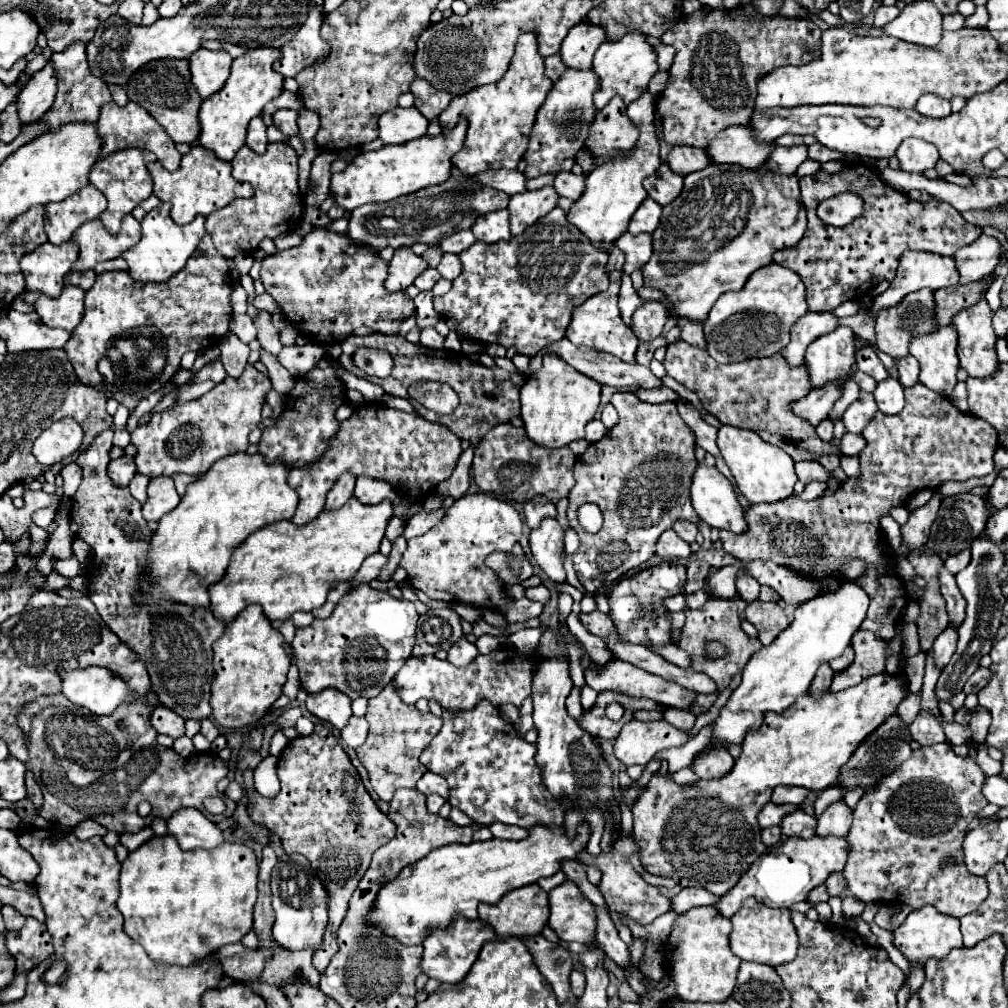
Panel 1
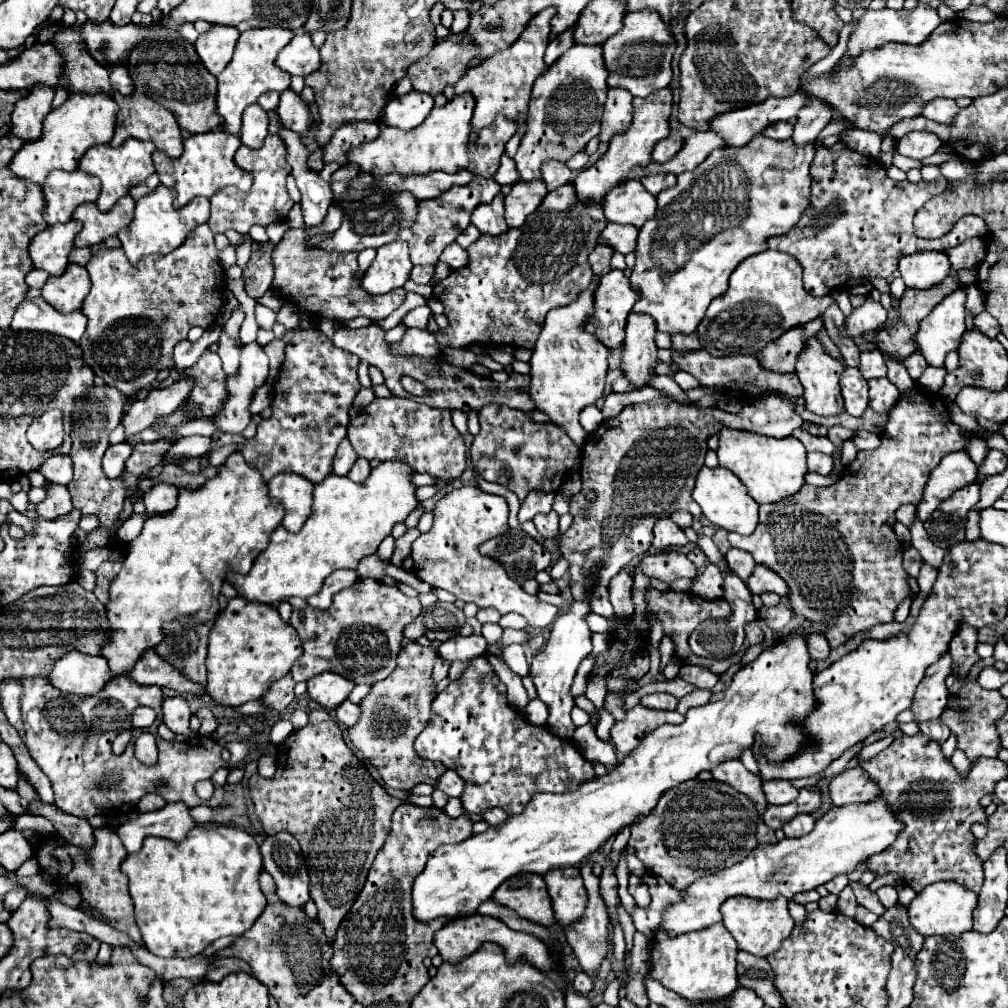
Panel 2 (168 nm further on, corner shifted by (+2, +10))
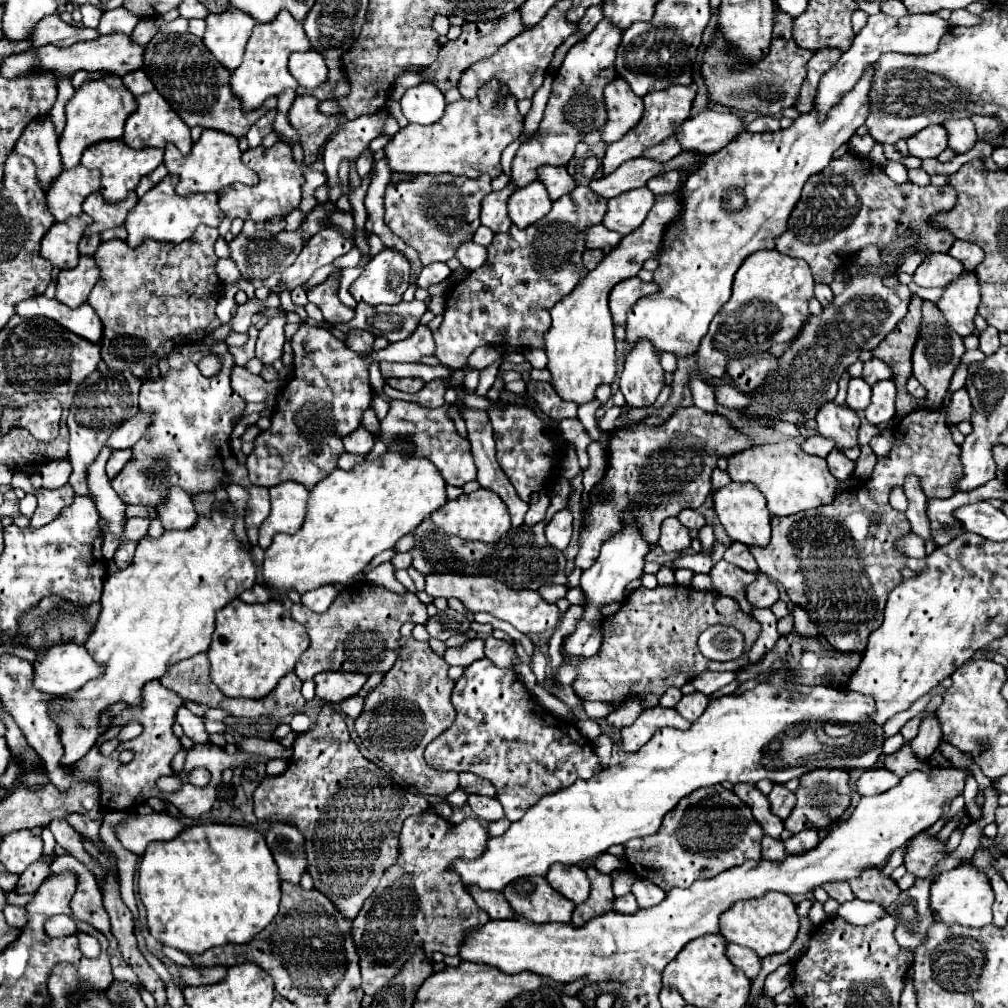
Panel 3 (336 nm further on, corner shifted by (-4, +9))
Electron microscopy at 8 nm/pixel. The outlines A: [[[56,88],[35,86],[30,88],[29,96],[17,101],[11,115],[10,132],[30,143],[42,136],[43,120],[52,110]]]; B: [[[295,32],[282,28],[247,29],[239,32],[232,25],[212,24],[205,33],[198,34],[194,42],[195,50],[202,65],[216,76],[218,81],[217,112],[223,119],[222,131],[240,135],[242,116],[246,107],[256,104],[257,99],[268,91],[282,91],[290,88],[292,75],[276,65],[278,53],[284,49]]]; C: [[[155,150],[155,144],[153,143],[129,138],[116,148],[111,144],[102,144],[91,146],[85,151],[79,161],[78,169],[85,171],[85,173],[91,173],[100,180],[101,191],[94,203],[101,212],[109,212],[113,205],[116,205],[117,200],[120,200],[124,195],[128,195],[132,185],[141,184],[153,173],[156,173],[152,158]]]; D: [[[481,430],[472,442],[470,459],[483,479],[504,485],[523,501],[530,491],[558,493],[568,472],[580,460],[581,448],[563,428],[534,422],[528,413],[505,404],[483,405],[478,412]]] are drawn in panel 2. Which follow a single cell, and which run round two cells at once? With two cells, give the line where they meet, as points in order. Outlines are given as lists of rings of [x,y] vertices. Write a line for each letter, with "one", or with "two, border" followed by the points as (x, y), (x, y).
A: one
B: two, border (240, 32), (232, 57), (216, 76)
C: one
D: one

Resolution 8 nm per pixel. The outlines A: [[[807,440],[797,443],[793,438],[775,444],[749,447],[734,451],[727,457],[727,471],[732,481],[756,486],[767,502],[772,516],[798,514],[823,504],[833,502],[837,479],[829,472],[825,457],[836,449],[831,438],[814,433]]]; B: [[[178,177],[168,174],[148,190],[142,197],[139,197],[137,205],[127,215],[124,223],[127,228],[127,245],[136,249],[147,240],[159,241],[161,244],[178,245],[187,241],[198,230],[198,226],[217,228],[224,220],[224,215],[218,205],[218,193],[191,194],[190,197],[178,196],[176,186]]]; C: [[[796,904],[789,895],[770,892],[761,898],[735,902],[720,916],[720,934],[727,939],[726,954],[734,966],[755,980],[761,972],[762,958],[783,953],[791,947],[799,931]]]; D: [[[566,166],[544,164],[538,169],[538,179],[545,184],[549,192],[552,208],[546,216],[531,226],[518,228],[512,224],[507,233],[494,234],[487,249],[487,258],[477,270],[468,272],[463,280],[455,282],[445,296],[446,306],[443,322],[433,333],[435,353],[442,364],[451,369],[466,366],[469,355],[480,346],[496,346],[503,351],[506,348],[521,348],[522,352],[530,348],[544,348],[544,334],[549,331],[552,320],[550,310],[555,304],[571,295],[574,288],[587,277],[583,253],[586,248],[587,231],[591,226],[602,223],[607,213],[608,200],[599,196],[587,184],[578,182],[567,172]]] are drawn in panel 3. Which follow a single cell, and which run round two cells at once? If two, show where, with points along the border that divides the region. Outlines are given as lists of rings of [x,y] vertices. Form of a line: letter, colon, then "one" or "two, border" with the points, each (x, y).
A: two, border (800, 443), (800, 447), (805, 451), (824, 458)
B: one
C: two, border (728, 943), (732, 942), (748, 947), (761, 959)
D: two, border (577, 181), (568, 193), (552, 201)

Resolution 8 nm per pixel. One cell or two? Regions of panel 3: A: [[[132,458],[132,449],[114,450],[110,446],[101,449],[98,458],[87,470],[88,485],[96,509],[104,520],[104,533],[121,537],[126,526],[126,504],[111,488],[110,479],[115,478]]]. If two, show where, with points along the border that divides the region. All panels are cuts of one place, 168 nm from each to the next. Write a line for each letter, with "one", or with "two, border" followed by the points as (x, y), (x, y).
A: two, border (113, 448), (105, 462), (105, 473), (109, 479)

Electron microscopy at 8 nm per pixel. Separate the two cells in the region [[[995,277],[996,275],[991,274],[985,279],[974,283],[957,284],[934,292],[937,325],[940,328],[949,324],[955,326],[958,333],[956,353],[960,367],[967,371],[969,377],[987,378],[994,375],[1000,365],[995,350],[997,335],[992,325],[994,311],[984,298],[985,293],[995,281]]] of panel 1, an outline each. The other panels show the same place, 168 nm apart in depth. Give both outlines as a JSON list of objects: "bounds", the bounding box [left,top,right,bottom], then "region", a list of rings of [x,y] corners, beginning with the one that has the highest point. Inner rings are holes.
[{"bounds":[935,274,996,328],"region":[[[991,274],[985,279],[974,283],[957,284],[935,291],[935,314],[938,327],[941,328],[952,324],[955,315],[958,315],[961,310],[968,309],[968,307],[979,303],[995,281],[995,277],[996,275]]]},{"bounds":[952,298,1000,378],"region":[[[981,298],[979,303],[961,310],[952,320],[952,324],[958,333],[956,353],[960,367],[967,371],[969,377],[987,378],[994,375],[1000,365],[995,350],[997,335],[992,325],[993,315],[994,311],[989,307],[986,299]]]}]

